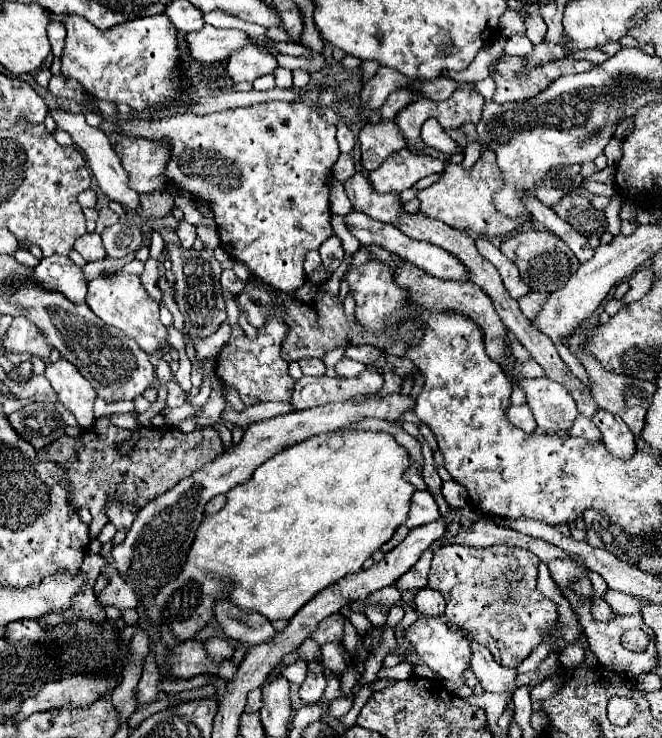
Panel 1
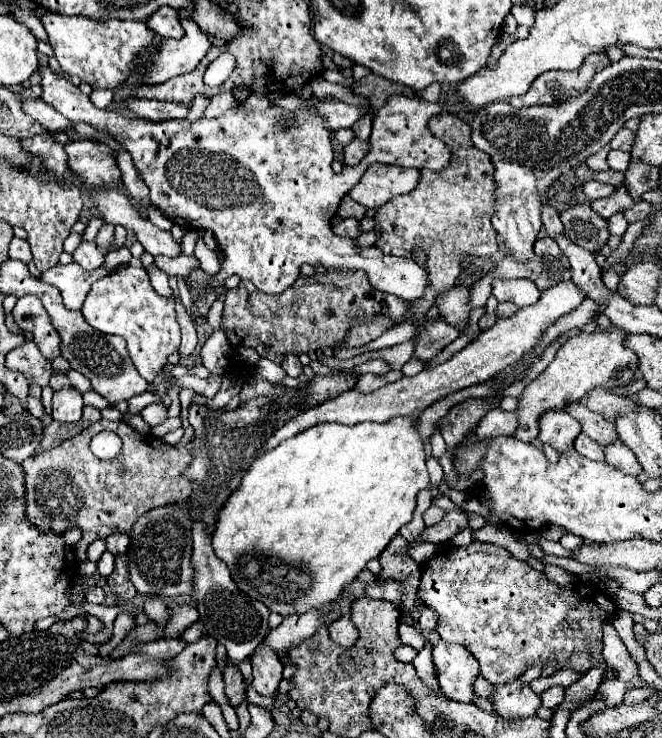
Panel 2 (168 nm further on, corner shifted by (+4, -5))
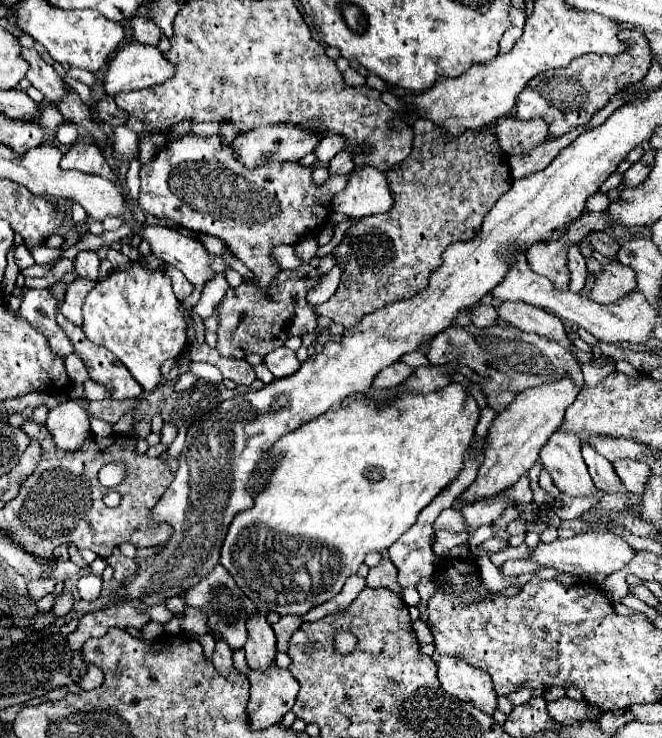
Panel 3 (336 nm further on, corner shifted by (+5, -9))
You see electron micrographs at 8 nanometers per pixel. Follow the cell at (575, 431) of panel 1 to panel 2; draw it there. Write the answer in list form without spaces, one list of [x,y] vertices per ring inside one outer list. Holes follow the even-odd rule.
[[[584,433],[578,435],[578,439],[574,441],[574,447],[576,447],[576,451],[578,451],[580,455],[584,455],[584,457],[588,457],[588,459],[592,459],[592,461],[604,461],[604,451],[602,451],[602,447],[600,447],[596,441],[592,441],[590,437],[586,437]]]

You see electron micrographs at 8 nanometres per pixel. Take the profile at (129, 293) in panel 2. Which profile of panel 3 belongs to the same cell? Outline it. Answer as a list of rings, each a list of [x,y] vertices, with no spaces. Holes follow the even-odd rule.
[[[133,261],[127,269],[113,271],[107,281],[101,281],[85,297],[83,331],[93,343],[113,351],[145,391],[157,387],[161,365],[187,347],[185,321],[177,311],[171,279],[163,271],[143,269],[139,261]]]

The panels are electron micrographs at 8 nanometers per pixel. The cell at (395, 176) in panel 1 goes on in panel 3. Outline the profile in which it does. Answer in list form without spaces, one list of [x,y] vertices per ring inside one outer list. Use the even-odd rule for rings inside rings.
[[[373,167],[357,169],[345,191],[335,197],[333,209],[347,217],[365,217],[385,213],[393,207],[393,195],[387,185],[385,173]]]

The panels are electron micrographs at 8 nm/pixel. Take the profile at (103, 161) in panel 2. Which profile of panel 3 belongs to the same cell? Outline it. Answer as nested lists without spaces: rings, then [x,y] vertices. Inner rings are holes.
[[[77,141],[71,145],[71,149],[63,155],[61,159],[63,169],[79,169],[83,173],[93,173],[101,177],[109,177],[111,181],[115,179],[113,169],[107,165],[103,153],[95,143],[85,143]]]

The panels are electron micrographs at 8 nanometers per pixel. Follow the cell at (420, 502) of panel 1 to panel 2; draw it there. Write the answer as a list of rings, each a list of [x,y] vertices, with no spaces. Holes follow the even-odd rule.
[[[432,505],[432,507],[424,513],[424,523],[430,527],[430,525],[434,525],[434,523],[442,521],[442,517],[444,517],[444,515],[446,515],[446,511],[444,511],[444,509],[440,509],[440,507]]]

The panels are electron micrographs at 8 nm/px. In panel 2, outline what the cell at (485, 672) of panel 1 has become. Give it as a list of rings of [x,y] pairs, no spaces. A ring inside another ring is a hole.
[[[520,679],[510,681],[506,685],[494,687],[492,703],[496,707],[496,713],[506,719],[526,719],[536,715],[538,707],[542,705],[542,699],[538,693],[534,693],[528,685],[522,685]]]

